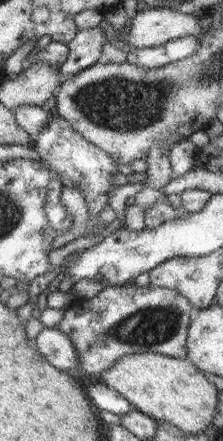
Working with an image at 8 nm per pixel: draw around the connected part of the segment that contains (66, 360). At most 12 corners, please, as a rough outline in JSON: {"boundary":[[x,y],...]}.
{"boundary":[[43,328],[37,351],[57,369],[78,369],[71,339],[57,328]]}

